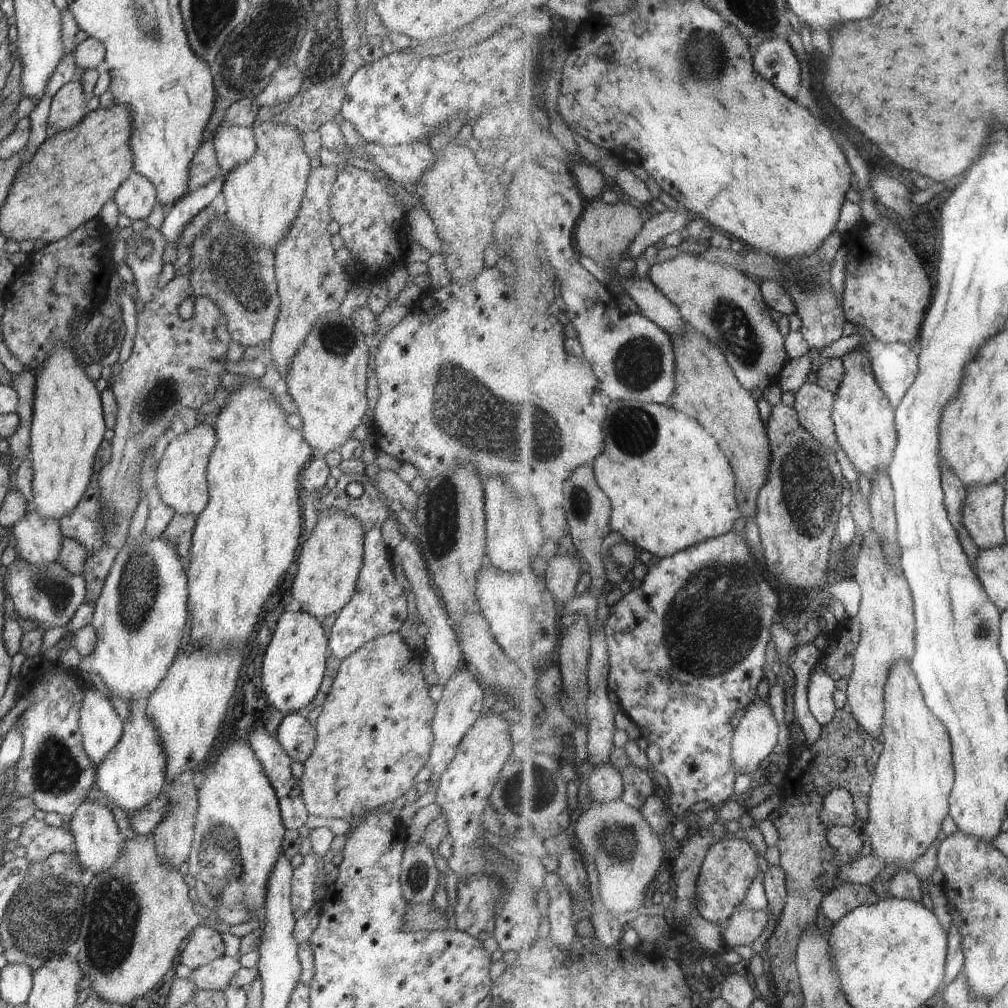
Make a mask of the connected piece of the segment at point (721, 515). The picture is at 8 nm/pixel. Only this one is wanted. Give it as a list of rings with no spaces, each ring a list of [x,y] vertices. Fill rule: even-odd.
[[[618,400],[618,402],[614,402],[610,406],[606,429],[607,449],[595,460],[594,468],[600,486],[604,487],[614,505],[612,517],[613,530],[621,534],[626,541],[636,546],[639,551],[648,550],[654,554],[657,560],[664,557],[673,557],[675,554],[682,552],[682,550],[688,550],[690,546],[696,546],[696,544],[700,544],[704,540],[718,538],[722,534],[725,535],[726,532],[732,532],[741,527],[743,512],[736,492],[736,474],[734,474],[734,470],[730,466],[730,460],[726,458],[724,450],[720,448],[718,440],[700,422],[696,422],[694,418],[688,418],[686,414],[678,412],[676,408],[668,408],[668,406],[656,403],[645,403],[644,401],[624,400],[622,402],[622,400]]]

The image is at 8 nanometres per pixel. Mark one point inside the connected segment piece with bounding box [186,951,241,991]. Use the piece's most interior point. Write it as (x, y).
(216, 975)

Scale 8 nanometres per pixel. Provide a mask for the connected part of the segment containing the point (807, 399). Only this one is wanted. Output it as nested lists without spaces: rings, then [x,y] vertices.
[[[807,382],[796,394],[795,407],[803,425],[830,450],[842,450],[835,423],[838,395],[819,383]]]

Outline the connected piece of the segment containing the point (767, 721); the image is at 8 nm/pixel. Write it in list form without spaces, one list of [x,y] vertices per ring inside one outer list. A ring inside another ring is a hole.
[[[760,699],[754,701],[746,710],[746,714],[735,730],[735,740],[733,742],[733,755],[740,773],[746,773],[750,778],[760,772],[762,762],[774,754],[778,743],[781,744],[783,738],[780,737],[780,721],[776,719],[774,708],[770,706],[770,701]]]

